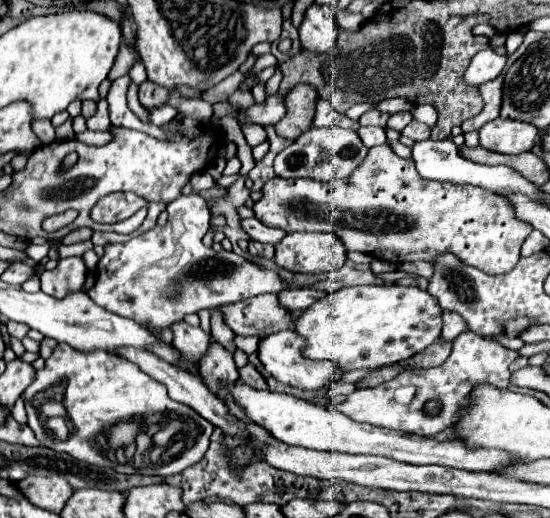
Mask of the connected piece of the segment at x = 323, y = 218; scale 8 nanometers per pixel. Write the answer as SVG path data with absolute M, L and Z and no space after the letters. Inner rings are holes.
M390 145L372 147L358 171L346 179L334 179L334 183L318 183L316 179L282 179L274 177L262 187L264 197L254 203L256 217L270 227L294 231L320 231L334 233L346 245L348 251L362 251L376 259L390 263L404 261L432 261L438 253L452 251L464 263L478 267L488 275L508 273L520 259L520 247L532 233L530 223L520 223L514 215L514 207L504 197L484 191L472 185L454 185L422 179L412 159L398 157Z

